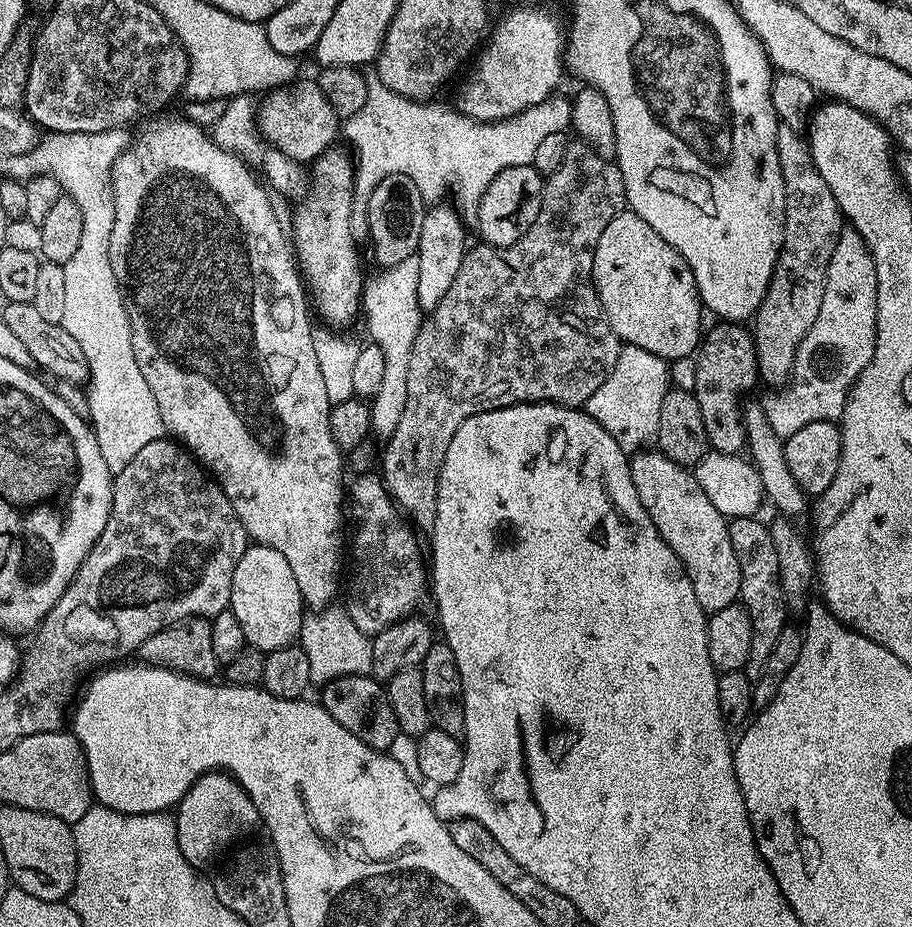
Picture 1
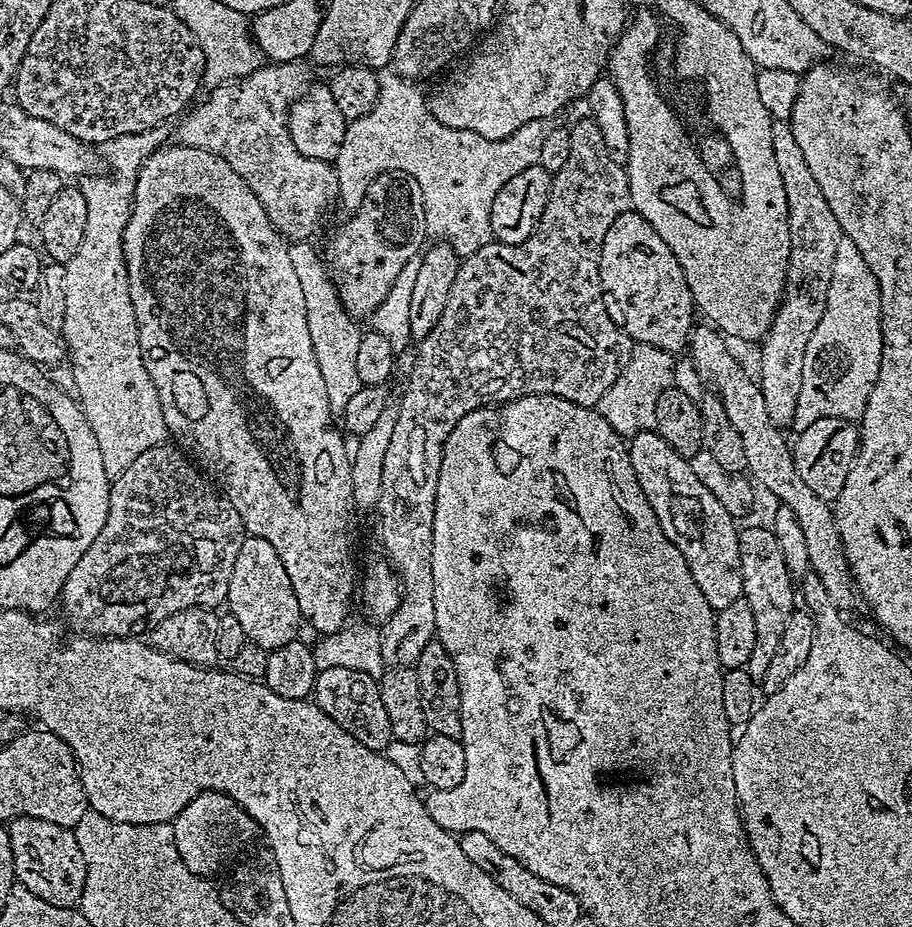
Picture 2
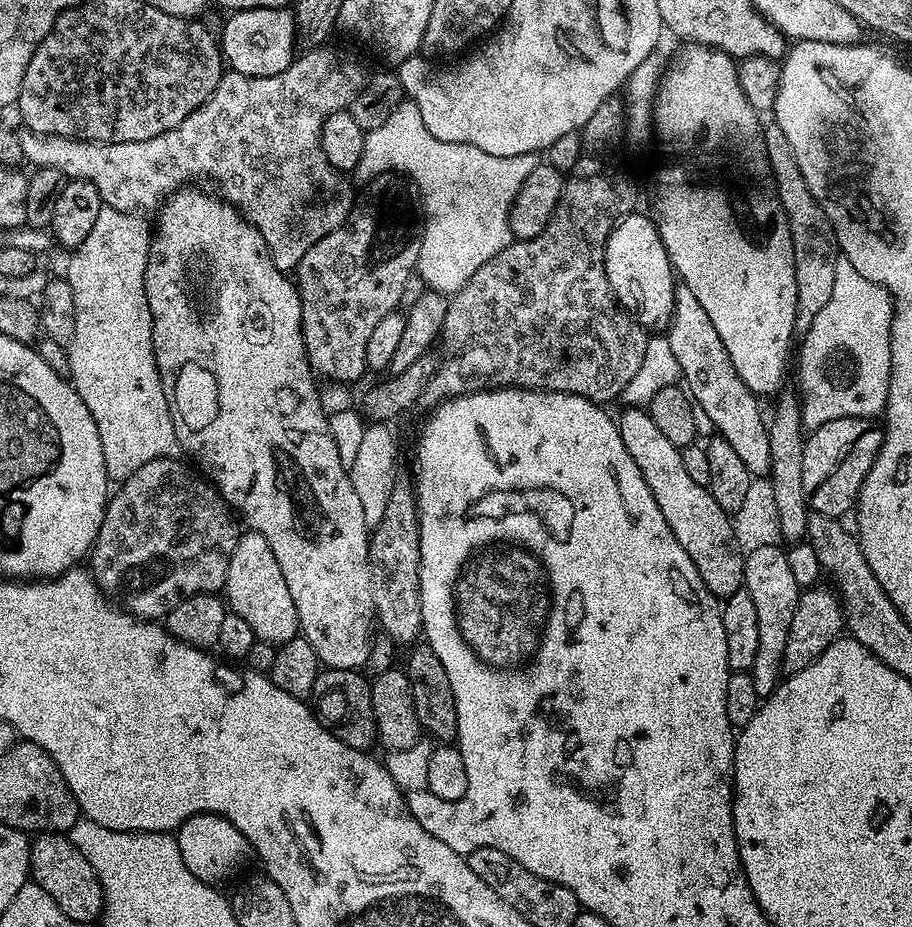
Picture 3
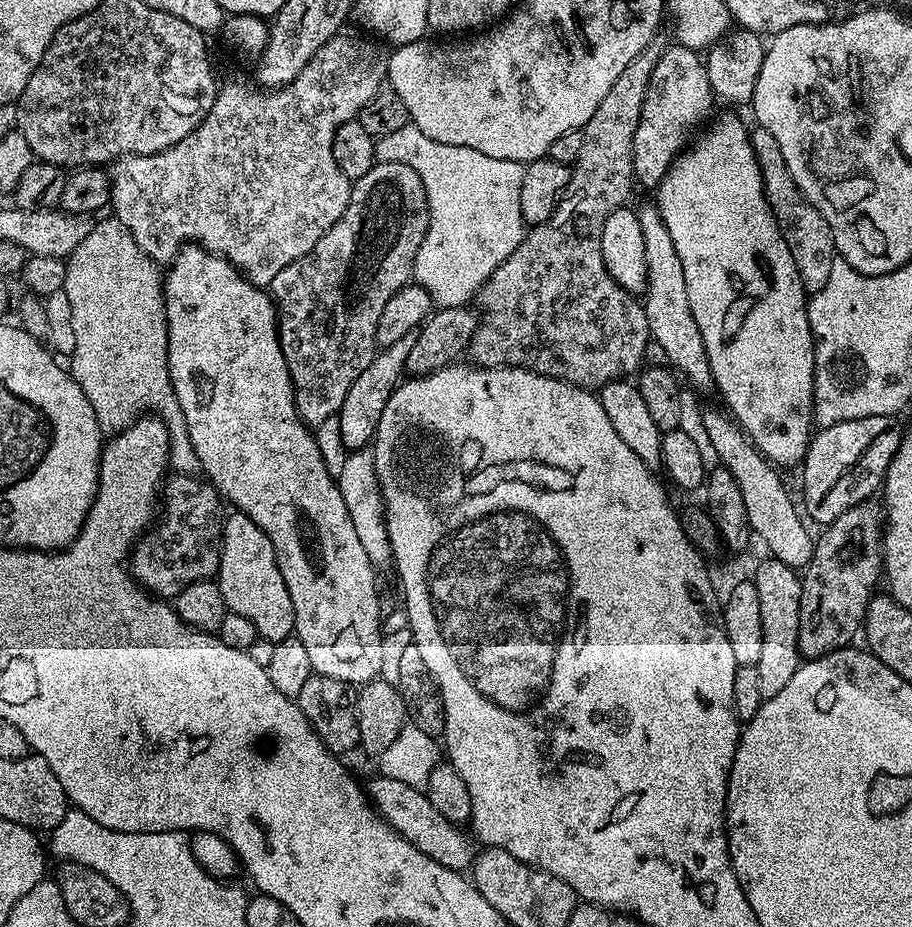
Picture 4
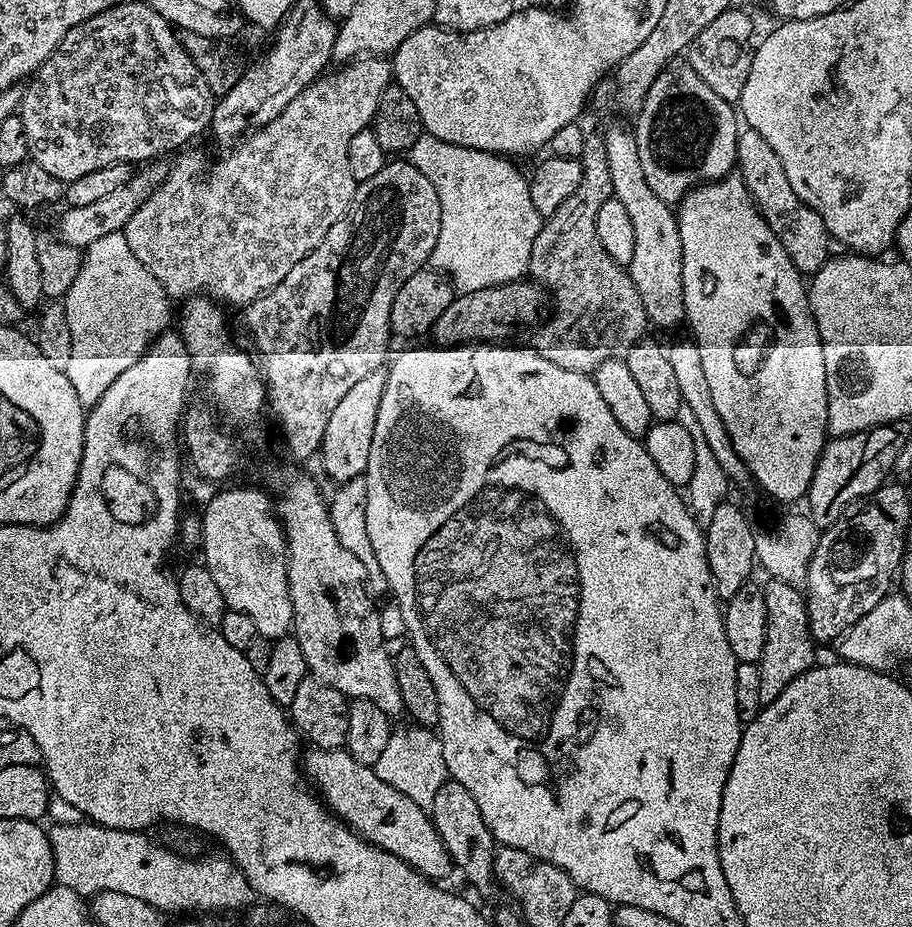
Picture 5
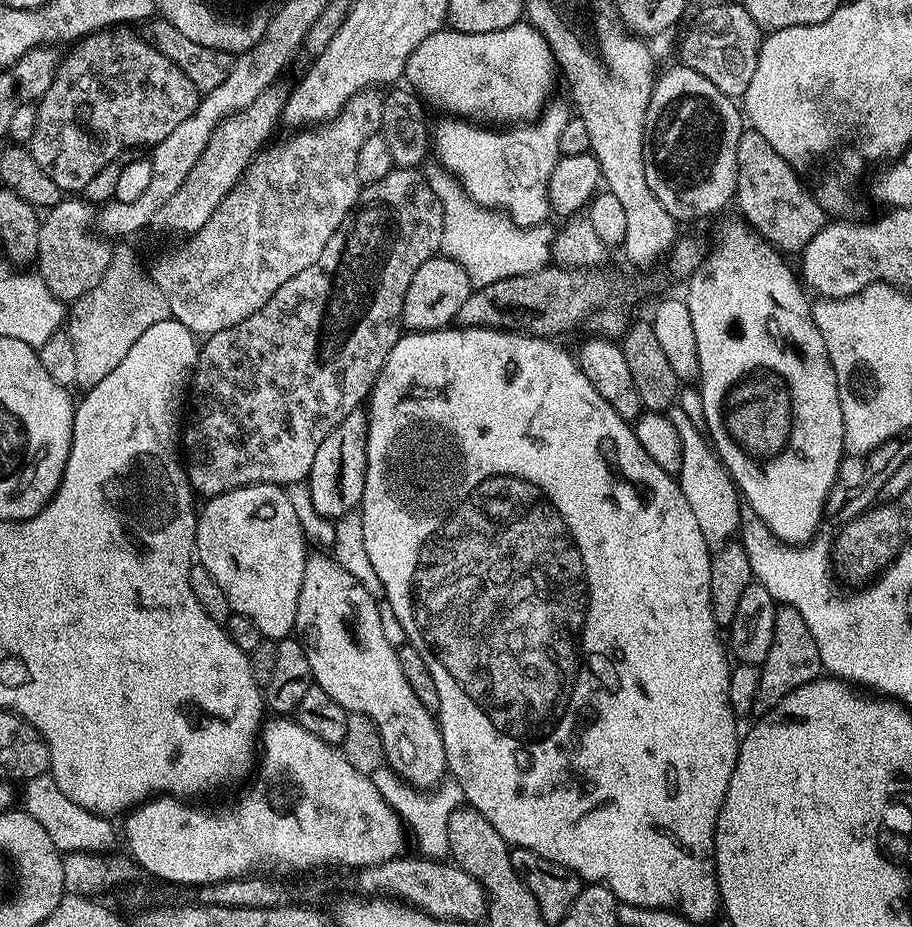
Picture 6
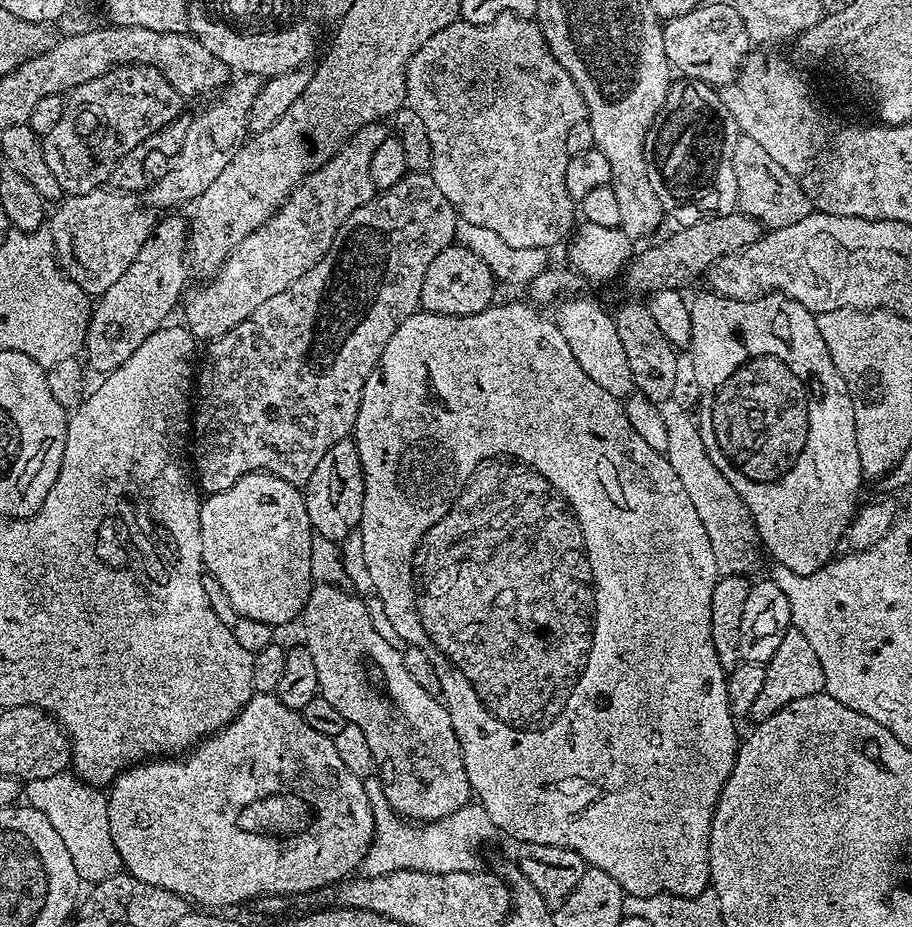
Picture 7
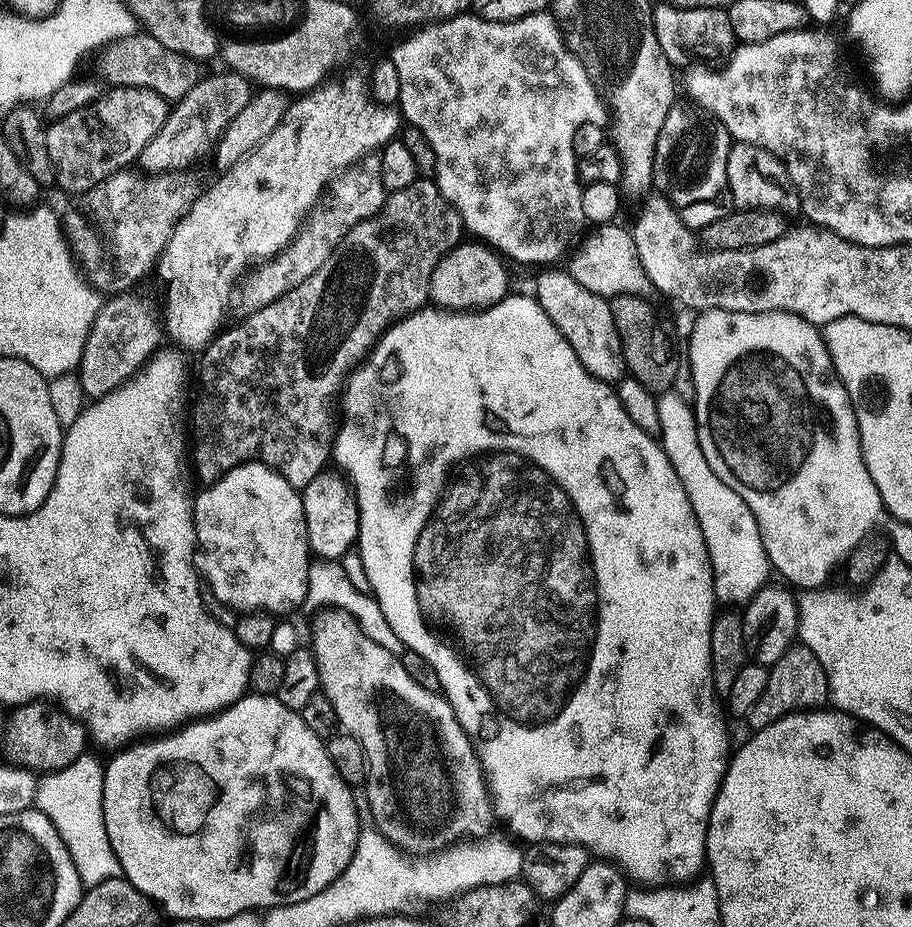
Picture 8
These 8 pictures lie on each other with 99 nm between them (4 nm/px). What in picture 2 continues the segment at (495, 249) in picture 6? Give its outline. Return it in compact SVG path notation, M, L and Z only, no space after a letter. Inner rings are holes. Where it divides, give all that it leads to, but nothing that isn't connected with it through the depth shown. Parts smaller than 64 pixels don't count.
M384 70L379 73L378 102L374 110L349 123L342 150L338 152L338 158L334 162L340 191L338 204L348 214L354 214L358 206L362 206L362 198L366 198L370 182L385 174L409 176L414 178L414 182L418 182L418 190L422 190L427 235L437 236L440 239L437 241L452 248L457 257L470 256L482 250L482 246L493 243L490 210L494 206L494 198L498 198L498 190L502 190L502 186L506 186L506 182L510 182L516 174L522 174L530 166L539 164L542 145L546 142L546 134L550 128L545 121L535 120L504 140L483 140L472 132L458 132L442 126L430 111L426 96L424 100L423 94L416 87L415 83L397 76L395 71Z

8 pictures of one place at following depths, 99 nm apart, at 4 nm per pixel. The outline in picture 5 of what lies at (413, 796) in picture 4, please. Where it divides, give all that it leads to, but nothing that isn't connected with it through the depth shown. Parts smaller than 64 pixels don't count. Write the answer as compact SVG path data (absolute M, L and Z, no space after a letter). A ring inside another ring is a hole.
M313 747L311 751L302 760L307 779L314 785L324 803L352 831L363 840L369 840L382 850L402 858L433 882L443 881L440 880L443 876L453 875L454 865L448 857L448 851L444 849L432 817L418 802L412 801L402 790L395 789L378 778L373 765L358 762L346 750Z

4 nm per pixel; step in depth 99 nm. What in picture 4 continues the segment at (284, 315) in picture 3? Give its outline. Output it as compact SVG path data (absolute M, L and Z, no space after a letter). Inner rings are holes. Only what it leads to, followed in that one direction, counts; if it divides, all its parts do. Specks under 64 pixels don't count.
M189 242L184 245L183 248L177 252L176 257L172 259L172 263L167 265L166 271L162 276L164 282L164 309L166 310L166 322L168 323L168 377L170 382L174 386L174 394L178 398L178 406L182 406L182 414L186 414L186 430L190 434L190 442L194 446L194 454L198 454L198 462L200 463L200 472L206 477L208 483L213 484L216 487L217 492L221 497L235 511L246 514L254 521L256 525L260 527L266 534L266 538L270 538L270 542L274 546L276 551L276 557L278 558L278 570L282 570L282 582L286 582L286 590L290 590L290 602L294 602L294 614L296 615L296 626L294 629L294 635L302 642L302 646L306 646L306 655L310 658L310 666L313 673L318 676L325 676L326 678L338 678L342 682L353 686L363 686L370 681L377 679L381 675L380 667L384 664L384 644L380 641L382 637L382 611L380 612L380 600L376 597L376 576L378 576L377 569L372 567L370 558L366 558L366 550L362 546L362 541L358 538L357 531L354 530L354 522L350 520L350 510L346 508L346 502L342 500L342 490L339 483L334 479L334 472L328 469L328 464L324 461L324 452L320 449L320 444L316 441L316 436L311 427L305 424L304 419L300 417L300 411L296 409L296 391L292 385L292 375L286 364L286 358L282 352L282 346L280 345L280 329L278 327L278 313L275 303L267 291L261 285L252 284L244 276L244 273L239 268L233 266L229 260L223 260L221 256L215 256L213 252L207 252L206 249L200 247L195 242Z

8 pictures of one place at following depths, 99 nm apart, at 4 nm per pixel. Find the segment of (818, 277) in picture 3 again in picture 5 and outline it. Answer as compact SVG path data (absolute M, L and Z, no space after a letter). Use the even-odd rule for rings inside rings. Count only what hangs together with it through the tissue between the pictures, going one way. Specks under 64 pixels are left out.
M745 127L736 137L736 168L743 177L744 185L750 190L756 209L766 218L770 230L782 242L782 250L794 262L801 274L814 274L830 258L828 244L830 237L826 230L826 222L798 194L794 194L794 186L790 186L790 178L786 178L786 169L782 166L782 158L774 154L770 142L762 138L752 128Z

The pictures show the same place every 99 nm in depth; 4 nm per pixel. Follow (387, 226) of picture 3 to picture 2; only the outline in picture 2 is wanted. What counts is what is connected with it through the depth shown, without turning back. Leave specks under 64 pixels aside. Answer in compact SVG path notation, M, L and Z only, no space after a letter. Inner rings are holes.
M385 174L370 182L362 206L337 230L332 253L326 256L327 270L349 315L371 317L390 294L402 266L421 255L424 240L424 203L418 182L399 174Z

